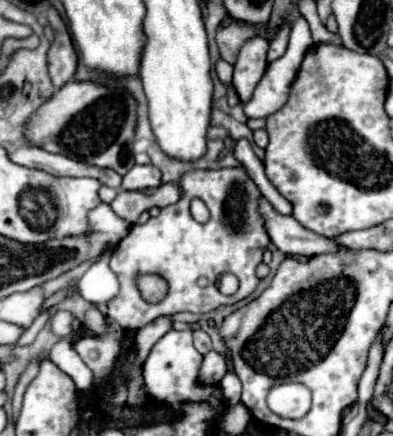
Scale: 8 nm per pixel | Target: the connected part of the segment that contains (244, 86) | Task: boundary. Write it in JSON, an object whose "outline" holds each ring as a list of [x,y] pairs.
{"outline":[[[255,36],[255,40],[247,40],[247,44],[243,44],[237,56],[231,84],[235,86],[241,104],[247,104],[247,100],[251,100],[257,82],[267,70],[267,50],[269,42],[261,36]]]}

